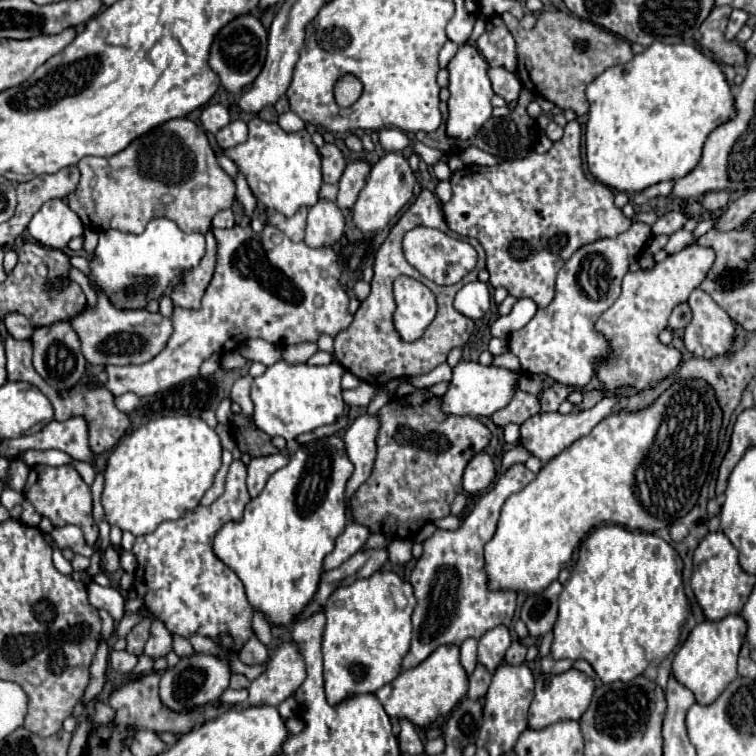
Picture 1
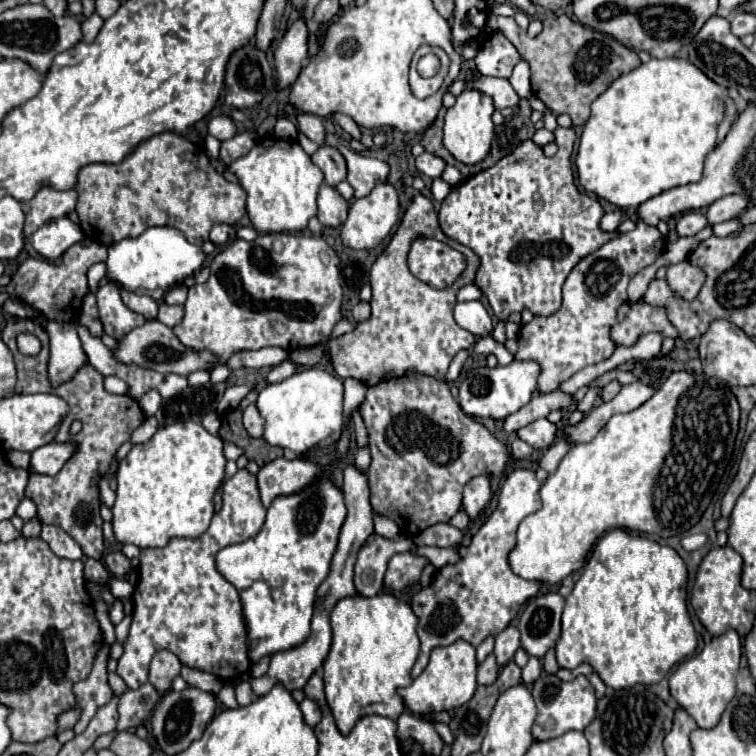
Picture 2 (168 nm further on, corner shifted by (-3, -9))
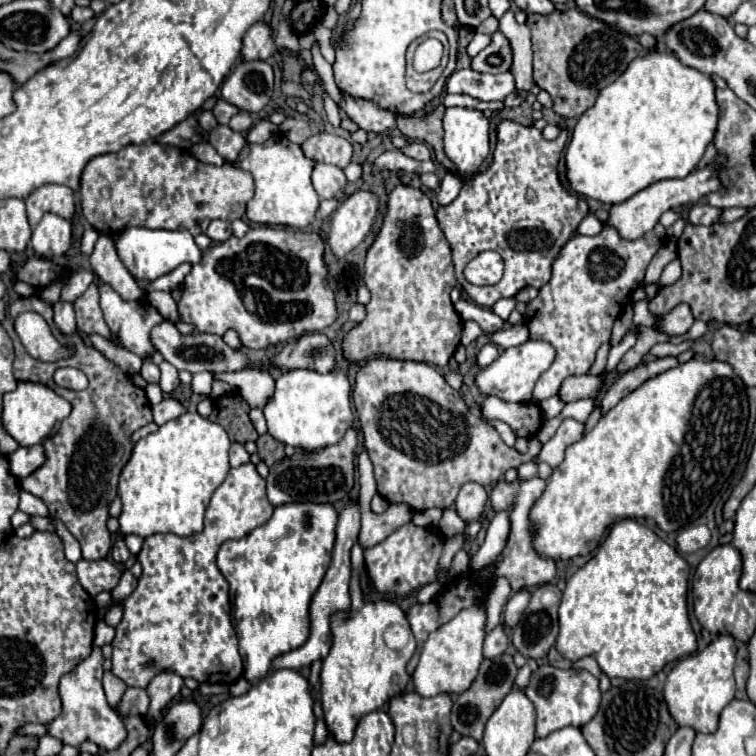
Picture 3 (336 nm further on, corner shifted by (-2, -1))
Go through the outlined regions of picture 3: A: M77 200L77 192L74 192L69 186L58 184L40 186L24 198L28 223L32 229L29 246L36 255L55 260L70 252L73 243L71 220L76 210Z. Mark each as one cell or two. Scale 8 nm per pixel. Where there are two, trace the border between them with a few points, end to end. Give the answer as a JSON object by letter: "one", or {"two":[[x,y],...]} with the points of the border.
{"A":{"two":[[70,221],[61,215],[48,211],[36,223],[34,229]]}}

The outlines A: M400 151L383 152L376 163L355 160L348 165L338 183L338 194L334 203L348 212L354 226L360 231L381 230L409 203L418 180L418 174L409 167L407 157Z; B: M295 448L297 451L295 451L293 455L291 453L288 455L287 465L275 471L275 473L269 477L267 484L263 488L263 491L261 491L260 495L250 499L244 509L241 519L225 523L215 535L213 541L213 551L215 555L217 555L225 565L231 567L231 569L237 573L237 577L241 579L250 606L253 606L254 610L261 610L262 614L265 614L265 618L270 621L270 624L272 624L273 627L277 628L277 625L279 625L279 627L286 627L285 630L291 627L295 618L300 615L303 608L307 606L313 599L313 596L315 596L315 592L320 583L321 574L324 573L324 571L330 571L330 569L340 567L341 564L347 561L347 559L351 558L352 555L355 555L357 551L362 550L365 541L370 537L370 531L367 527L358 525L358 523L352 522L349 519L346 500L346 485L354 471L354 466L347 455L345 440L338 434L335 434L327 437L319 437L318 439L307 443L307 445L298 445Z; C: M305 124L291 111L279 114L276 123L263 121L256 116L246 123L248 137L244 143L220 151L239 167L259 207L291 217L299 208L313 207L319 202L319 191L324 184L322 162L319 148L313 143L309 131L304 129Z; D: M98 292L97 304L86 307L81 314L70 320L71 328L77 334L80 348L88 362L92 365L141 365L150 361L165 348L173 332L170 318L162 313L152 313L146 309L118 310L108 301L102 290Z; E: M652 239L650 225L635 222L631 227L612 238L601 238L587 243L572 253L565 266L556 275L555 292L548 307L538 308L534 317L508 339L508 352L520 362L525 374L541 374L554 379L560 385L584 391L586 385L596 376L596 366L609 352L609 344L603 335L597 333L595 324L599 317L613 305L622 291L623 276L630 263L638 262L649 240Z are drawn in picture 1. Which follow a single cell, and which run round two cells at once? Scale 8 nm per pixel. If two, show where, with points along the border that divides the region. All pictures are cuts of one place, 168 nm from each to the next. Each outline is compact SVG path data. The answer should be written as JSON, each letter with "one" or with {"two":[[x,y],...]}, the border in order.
{"A":{"two":[[371,163],[364,184],[348,211]]},"B":{"two":[[349,519],[334,540],[332,551],[323,559],[322,568],[324,570]]},"C":{"two":[[278,122],[284,130],[289,132],[303,129]]},"D":"one","E":"one"}

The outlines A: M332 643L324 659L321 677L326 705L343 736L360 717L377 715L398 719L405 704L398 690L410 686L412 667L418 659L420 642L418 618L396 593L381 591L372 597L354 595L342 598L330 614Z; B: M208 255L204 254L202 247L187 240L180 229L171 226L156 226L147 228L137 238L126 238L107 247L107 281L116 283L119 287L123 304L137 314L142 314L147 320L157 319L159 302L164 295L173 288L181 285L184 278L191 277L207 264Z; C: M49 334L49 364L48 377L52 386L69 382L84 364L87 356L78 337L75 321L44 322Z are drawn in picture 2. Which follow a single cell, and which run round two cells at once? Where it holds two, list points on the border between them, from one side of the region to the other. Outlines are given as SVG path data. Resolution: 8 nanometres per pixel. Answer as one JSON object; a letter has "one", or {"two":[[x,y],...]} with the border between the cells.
{"A":"one","B":{"two":[[119,287],[122,286],[137,294],[149,295],[158,302]]},"C":"one"}

